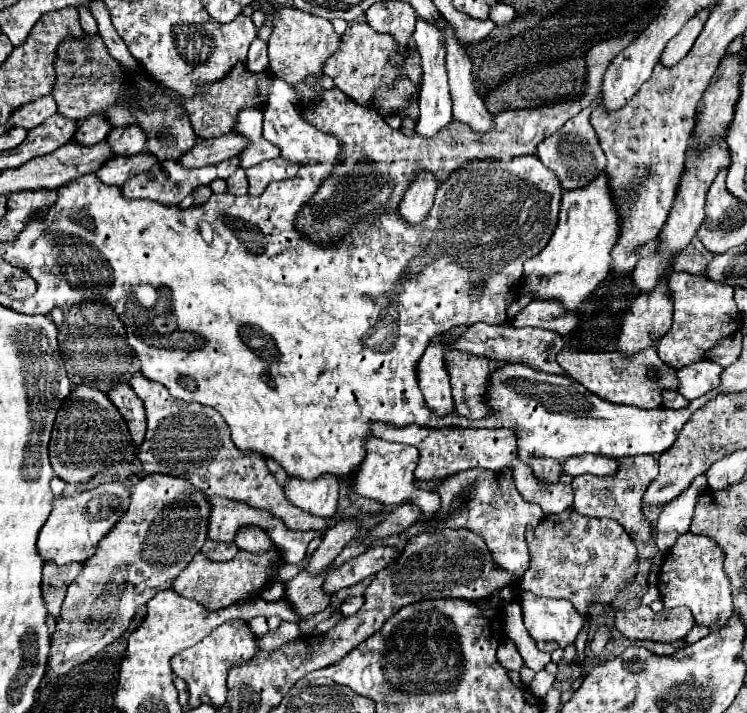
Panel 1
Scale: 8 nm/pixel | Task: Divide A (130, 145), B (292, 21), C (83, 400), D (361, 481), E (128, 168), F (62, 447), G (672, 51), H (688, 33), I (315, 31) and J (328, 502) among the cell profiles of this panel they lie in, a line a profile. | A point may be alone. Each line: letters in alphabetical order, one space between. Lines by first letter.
A
B I
C F
D
E
G H
J

